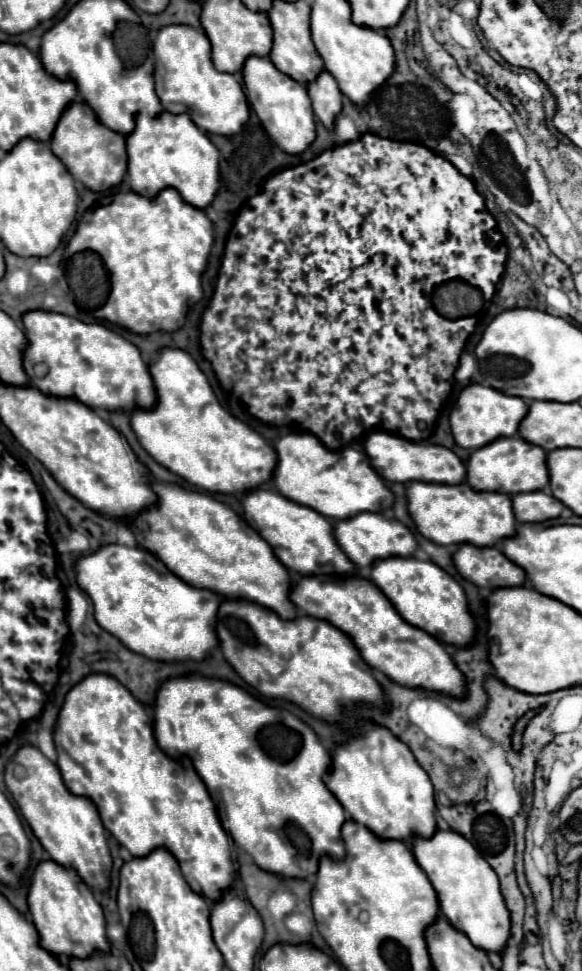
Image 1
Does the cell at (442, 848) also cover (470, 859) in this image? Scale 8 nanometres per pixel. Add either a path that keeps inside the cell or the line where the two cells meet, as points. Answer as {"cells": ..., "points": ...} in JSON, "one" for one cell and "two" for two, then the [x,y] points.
{"cells":"one","points":[[456,850]]}

